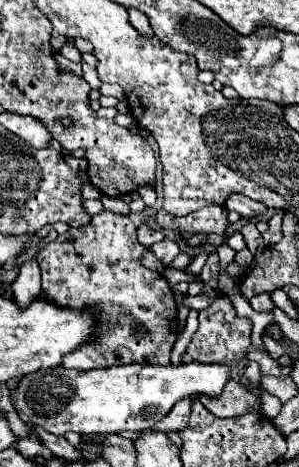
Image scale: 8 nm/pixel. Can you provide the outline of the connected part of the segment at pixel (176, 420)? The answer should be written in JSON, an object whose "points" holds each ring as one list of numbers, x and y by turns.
{"points":[[185,397,181,401,175,403,175,409,171,409,171,413,167,413,167,417,163,417,163,421,159,421,159,425,155,425,153,429,159,429,163,433,167,431,179,431,183,427,187,427,187,417,191,411,191,397]]}

